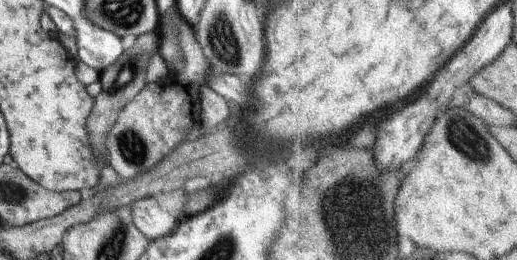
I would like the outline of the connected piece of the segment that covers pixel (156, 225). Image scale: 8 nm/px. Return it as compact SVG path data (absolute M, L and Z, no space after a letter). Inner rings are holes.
M152 197L138 200L131 208L134 225L148 241L168 237L176 231L178 224Z

